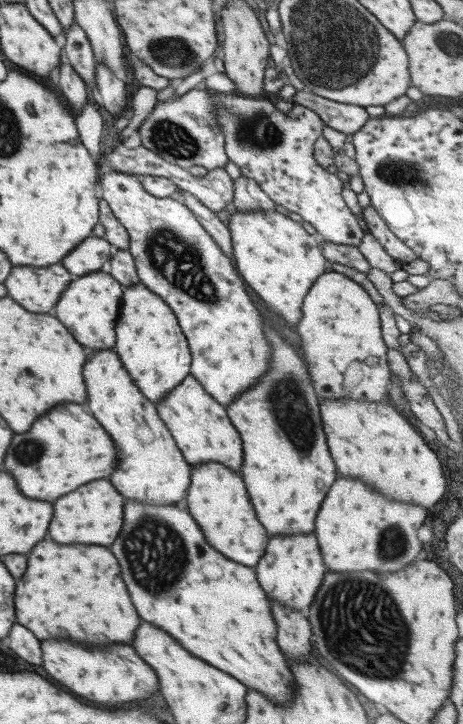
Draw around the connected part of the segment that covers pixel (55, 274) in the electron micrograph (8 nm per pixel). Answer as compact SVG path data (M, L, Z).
M61 263L47 268L13 266L2 282L7 295L29 312L45 314L74 276Z

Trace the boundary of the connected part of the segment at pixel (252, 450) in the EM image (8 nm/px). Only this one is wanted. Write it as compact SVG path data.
M263 322L263 337L271 345L271 368L267 370L265 378L261 378L259 386L251 386L243 396L235 396L227 406L226 415L239 432L243 440L243 464L239 474L242 478L245 490L257 520L265 528L265 532L271 536L291 536L291 534L309 534L314 532L314 520L317 510L323 501L329 486L335 480L335 466L331 462L331 456L325 446L325 436L319 422L319 408L317 400L311 394L311 386L307 384L309 378L303 372L303 358L295 353L290 344L283 342L281 336L275 330Z

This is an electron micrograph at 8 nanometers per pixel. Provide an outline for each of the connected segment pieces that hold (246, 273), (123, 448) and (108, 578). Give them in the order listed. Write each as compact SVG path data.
M275 210L233 212L227 220L227 228L230 234L231 248L233 248L232 263L243 282L255 292L255 296L271 312L275 312L285 322L285 326L295 326L301 318L301 302L304 302L305 294L316 278L325 273L327 266L325 258L322 258L318 237L304 224L299 224Z
M113 348L93 351L92 357L85 360L81 374L87 406L117 448L117 466L109 478L111 486L131 502L177 505L189 486L191 467L176 448L169 430L156 413L155 405L139 392Z
M41 540L27 556L27 570L15 582L15 618L35 634L37 640L61 638L83 646L131 644L139 618L129 602L127 590L119 576L119 566L113 554L103 546L57 546L51 540Z

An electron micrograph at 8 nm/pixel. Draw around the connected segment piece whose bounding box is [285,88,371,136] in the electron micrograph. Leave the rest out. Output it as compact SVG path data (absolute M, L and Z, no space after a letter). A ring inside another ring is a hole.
M305 88L295 92L295 96L291 96L291 100L285 99L285 101L305 106L304 108L318 115L324 126L333 128L347 136L357 132L367 120L371 119L361 106L333 102L321 98Z

